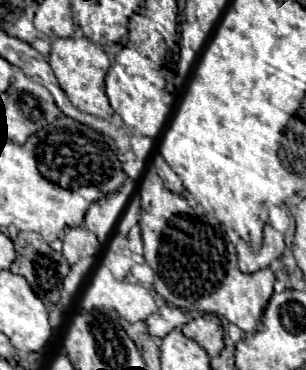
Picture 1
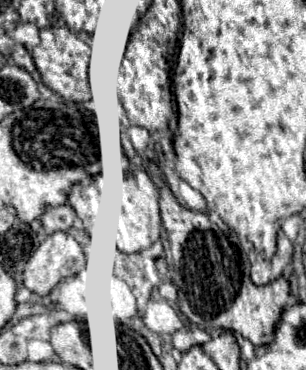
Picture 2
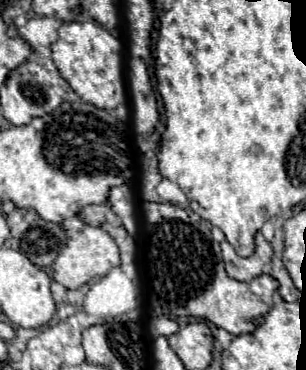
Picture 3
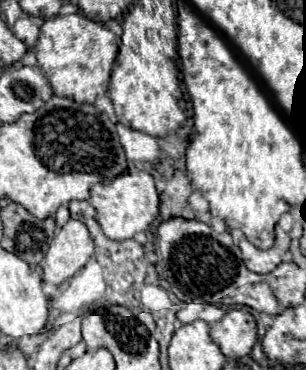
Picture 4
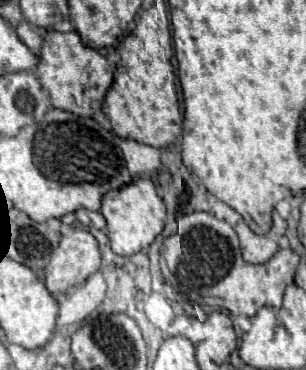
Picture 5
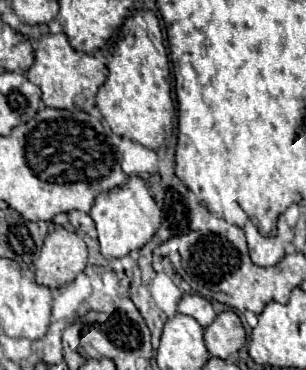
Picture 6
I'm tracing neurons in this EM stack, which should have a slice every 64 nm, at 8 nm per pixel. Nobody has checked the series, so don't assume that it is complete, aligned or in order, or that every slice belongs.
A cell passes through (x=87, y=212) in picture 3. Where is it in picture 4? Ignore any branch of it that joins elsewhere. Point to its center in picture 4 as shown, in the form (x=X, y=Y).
(x=82, y=208)

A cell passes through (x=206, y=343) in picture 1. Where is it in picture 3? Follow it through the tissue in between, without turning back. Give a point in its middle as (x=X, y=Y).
(x=192, y=343)

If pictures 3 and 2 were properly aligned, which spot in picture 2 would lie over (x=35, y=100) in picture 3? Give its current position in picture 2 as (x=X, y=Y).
(x=11, y=99)

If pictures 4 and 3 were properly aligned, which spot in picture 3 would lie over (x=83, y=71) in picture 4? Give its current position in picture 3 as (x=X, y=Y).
(x=103, y=80)

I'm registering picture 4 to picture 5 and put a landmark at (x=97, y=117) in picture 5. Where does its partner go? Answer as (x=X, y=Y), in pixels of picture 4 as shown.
(x=100, y=102)

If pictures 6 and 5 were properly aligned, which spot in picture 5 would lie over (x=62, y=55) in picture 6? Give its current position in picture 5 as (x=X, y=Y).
(x=72, y=55)

